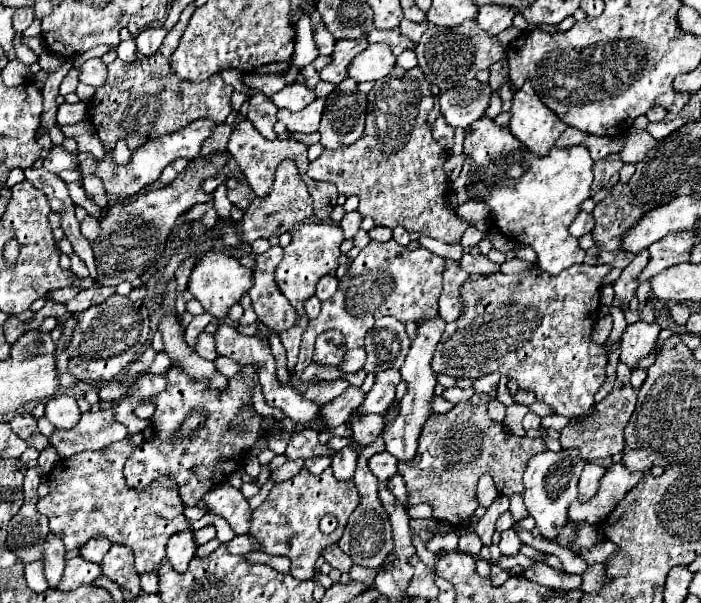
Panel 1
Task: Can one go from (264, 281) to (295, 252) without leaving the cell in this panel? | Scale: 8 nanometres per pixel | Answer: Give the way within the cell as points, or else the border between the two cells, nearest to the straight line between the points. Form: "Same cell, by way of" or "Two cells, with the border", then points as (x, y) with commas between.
Two cells, with the border (281, 333), (293, 328), (298, 321), (296, 309), (290, 304), (290, 301), (284, 294), (280, 292), (275, 279), (276, 268), (284, 255), (283, 249)

